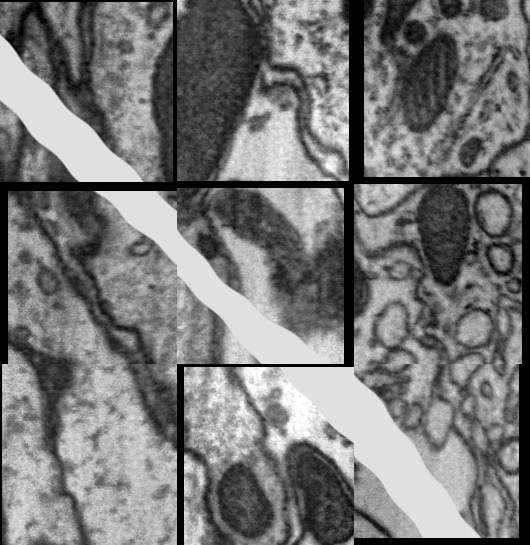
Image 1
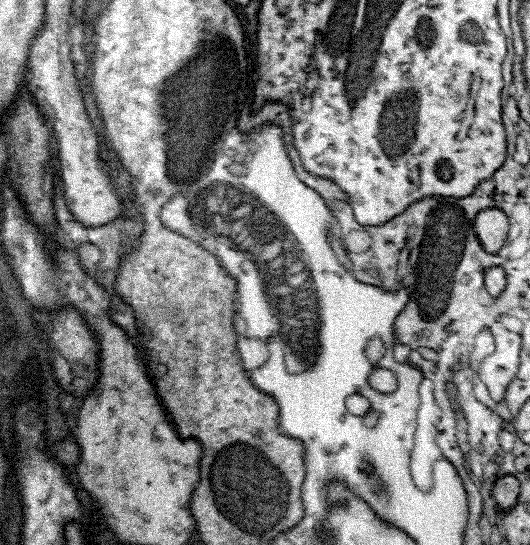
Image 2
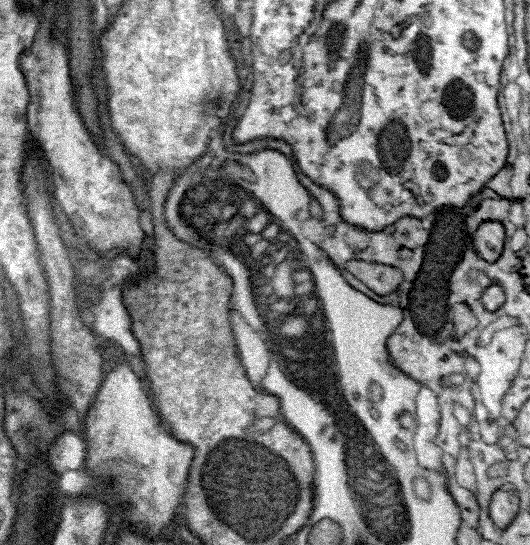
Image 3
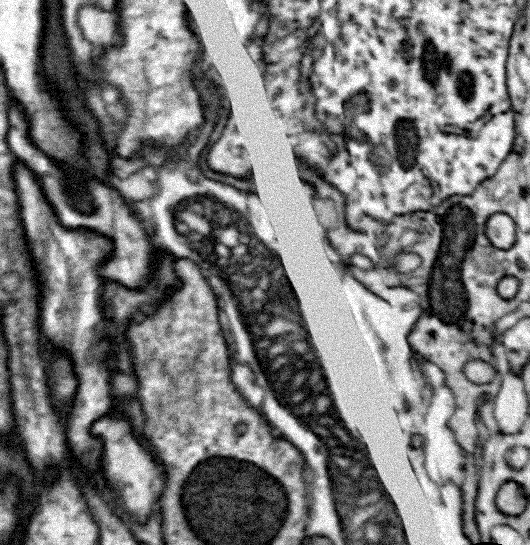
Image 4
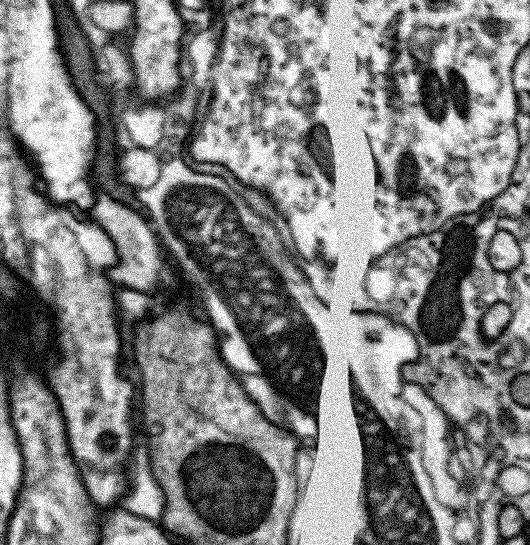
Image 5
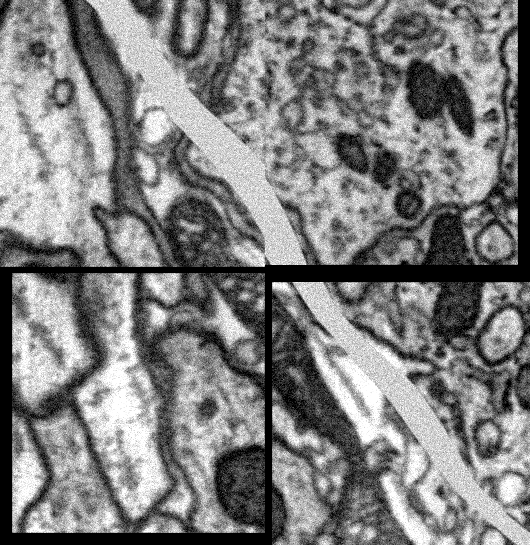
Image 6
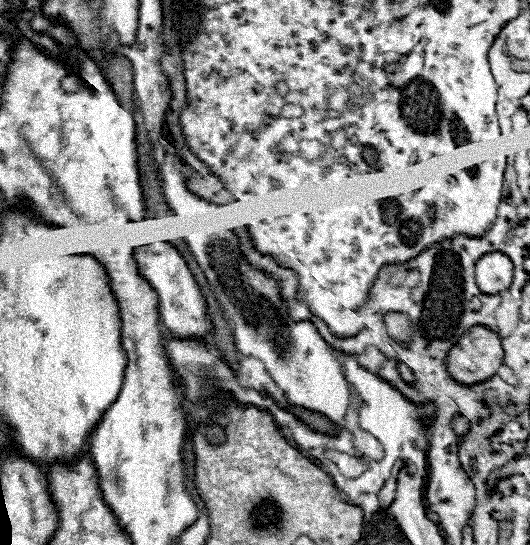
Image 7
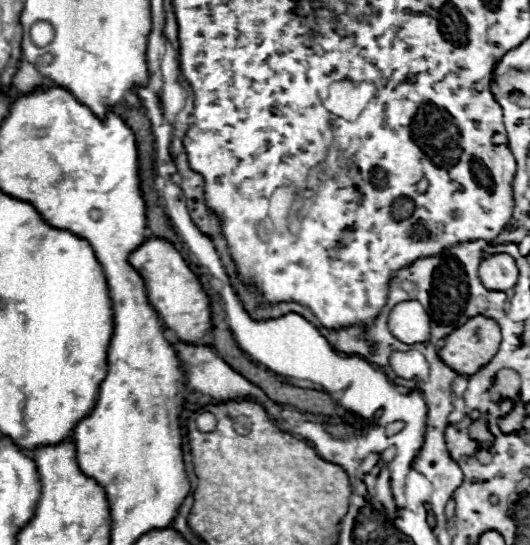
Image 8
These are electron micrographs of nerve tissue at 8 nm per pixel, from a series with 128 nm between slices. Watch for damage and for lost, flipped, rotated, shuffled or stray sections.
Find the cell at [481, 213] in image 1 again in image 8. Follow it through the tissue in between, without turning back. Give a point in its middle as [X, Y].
[499, 272]

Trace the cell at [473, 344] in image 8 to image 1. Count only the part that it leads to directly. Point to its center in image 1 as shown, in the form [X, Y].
[501, 256]

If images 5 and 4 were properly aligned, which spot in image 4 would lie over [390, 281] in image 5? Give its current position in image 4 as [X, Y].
[396, 262]

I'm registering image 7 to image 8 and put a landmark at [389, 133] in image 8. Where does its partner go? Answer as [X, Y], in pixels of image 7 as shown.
[379, 117]

